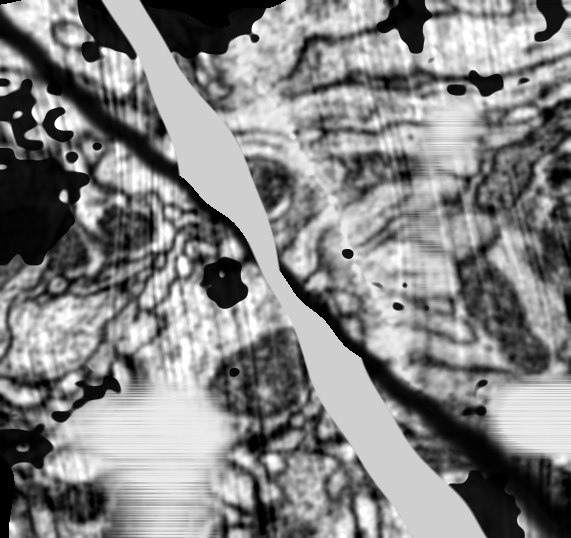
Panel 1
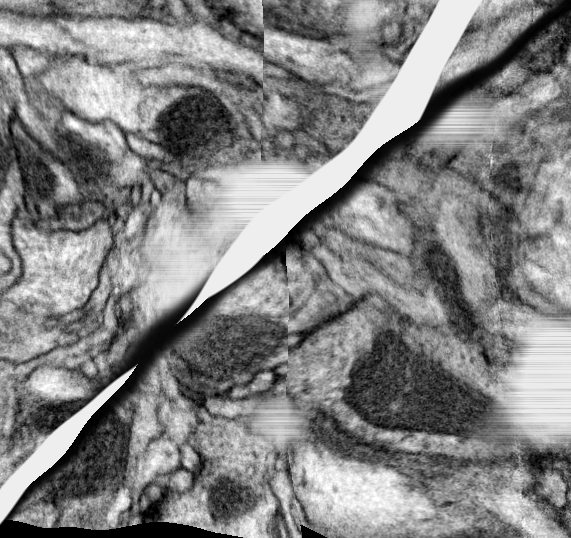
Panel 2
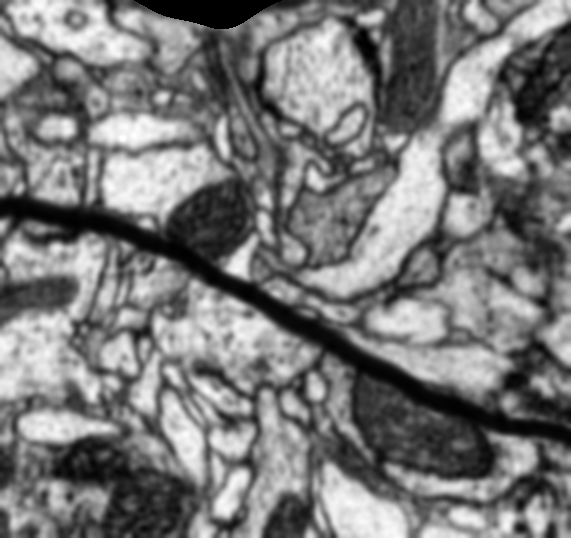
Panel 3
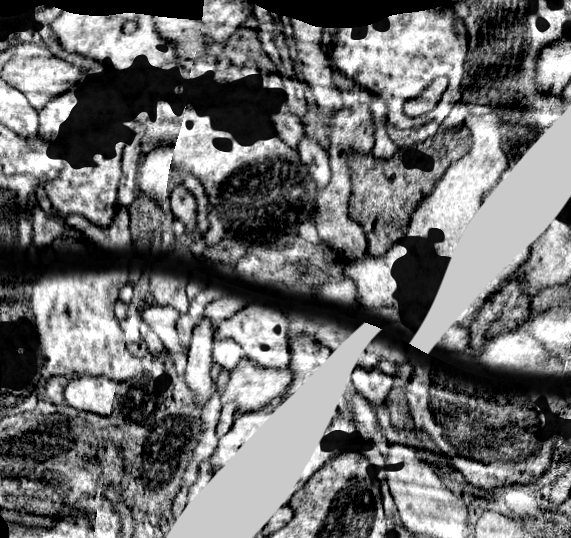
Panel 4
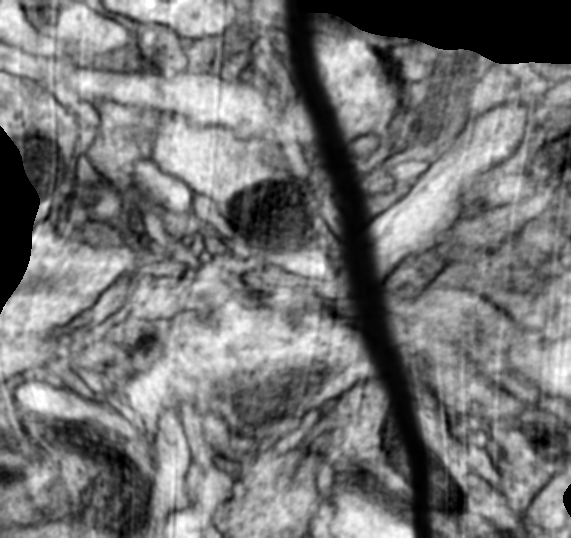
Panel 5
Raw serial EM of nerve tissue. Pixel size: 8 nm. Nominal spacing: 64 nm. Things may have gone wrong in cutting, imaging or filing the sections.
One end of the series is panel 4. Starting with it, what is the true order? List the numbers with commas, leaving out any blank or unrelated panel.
4, 3, 5, 2, 1

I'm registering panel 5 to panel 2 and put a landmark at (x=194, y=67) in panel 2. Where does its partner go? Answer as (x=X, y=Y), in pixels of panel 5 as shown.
(x=286, y=147)

